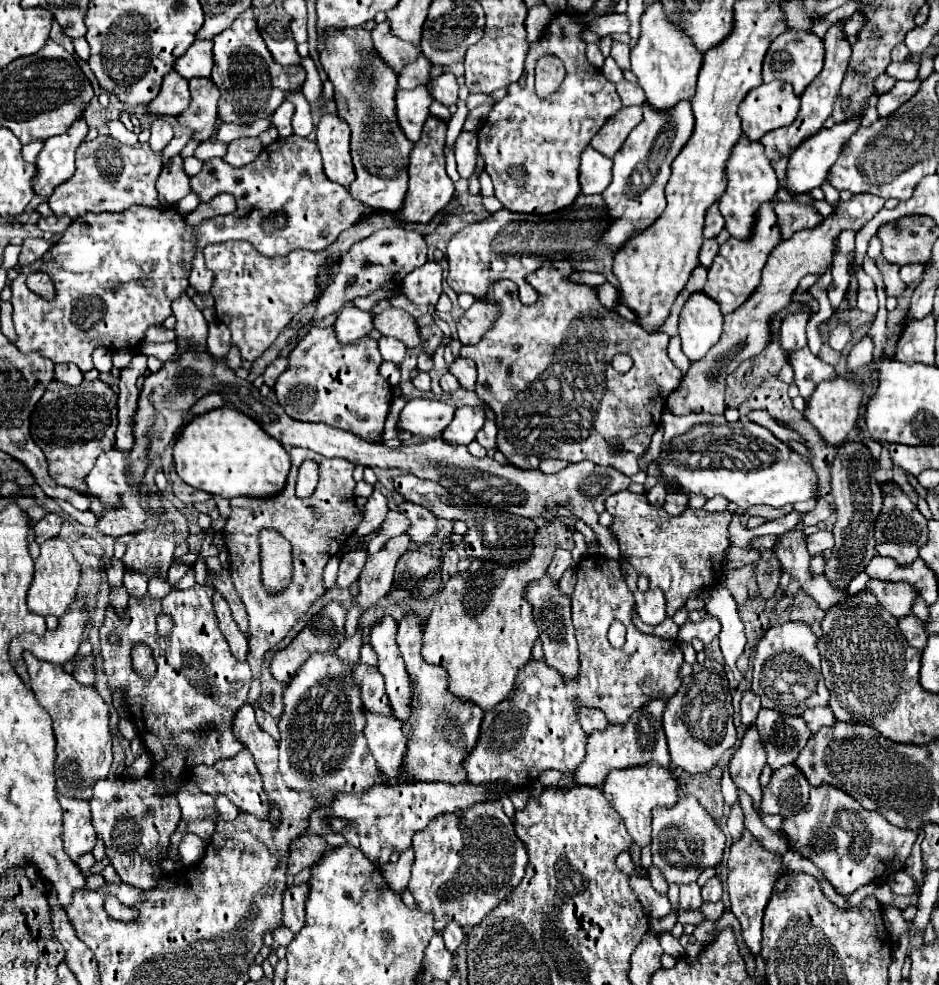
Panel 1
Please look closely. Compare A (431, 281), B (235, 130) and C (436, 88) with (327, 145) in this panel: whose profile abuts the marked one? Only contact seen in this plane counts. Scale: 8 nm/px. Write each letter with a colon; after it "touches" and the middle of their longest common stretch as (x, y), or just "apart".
A: apart
B: apart
C: apart

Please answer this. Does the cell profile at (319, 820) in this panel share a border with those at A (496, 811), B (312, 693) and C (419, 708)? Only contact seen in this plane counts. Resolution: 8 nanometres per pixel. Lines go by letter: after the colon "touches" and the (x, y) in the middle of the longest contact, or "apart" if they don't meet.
A: touches (448, 812)
B: touches (356, 793)
C: touches (438, 781)

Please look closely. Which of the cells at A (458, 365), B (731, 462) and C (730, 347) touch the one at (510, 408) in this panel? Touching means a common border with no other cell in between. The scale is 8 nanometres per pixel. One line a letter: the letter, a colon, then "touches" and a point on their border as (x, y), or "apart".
A: touches (475, 368)
B: touches (661, 416)
C: touches (674, 391)

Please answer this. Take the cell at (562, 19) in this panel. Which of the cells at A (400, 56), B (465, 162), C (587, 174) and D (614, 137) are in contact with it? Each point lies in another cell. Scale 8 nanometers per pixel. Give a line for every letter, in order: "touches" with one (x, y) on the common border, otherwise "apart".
A: apart
B: touches (477, 141)
C: touches (579, 167)
D: touches (603, 125)

